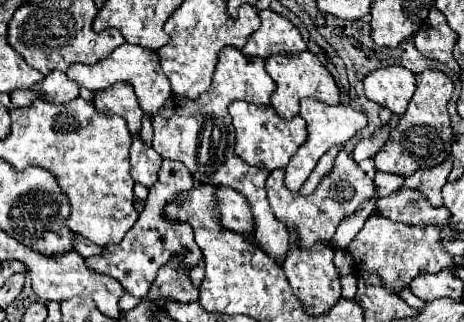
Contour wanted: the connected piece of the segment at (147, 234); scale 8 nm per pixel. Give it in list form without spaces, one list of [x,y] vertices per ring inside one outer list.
[[[162,161],[158,181],[154,187],[150,187],[150,195],[146,199],[144,211],[140,213],[134,227],[126,233],[122,243],[106,245],[104,253],[84,259],[88,269],[116,279],[134,297],[144,297],[148,293],[150,285],[154,283],[158,269],[164,267],[166,263],[170,263],[174,257],[182,257],[184,267],[194,269],[198,265],[198,261],[202,261],[204,257],[202,257],[200,247],[194,241],[192,227],[188,223],[180,223],[180,221],[170,223],[162,217],[164,205],[168,201],[176,199],[180,193],[190,191],[192,185],[194,185],[194,177],[188,173],[188,169],[184,169],[184,165],[180,165],[180,161]]]

